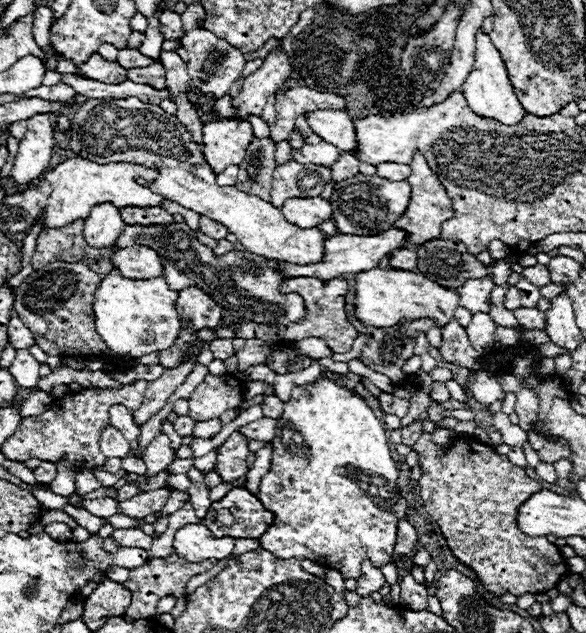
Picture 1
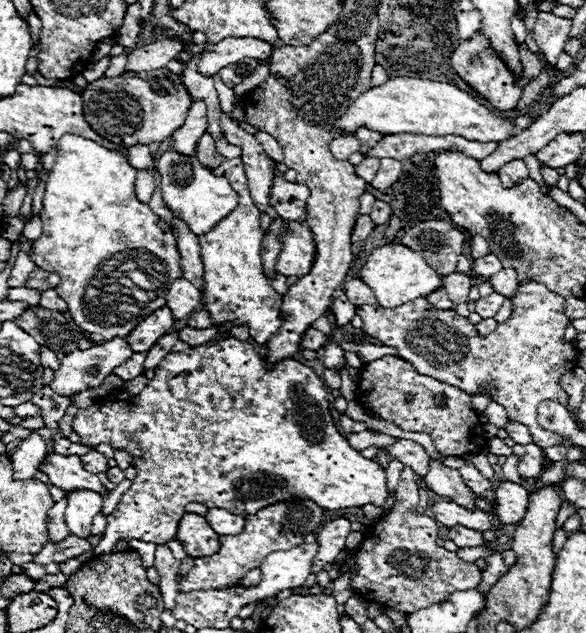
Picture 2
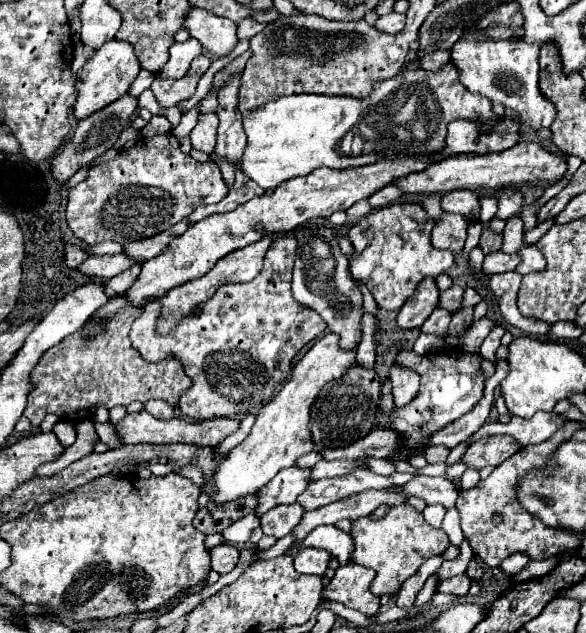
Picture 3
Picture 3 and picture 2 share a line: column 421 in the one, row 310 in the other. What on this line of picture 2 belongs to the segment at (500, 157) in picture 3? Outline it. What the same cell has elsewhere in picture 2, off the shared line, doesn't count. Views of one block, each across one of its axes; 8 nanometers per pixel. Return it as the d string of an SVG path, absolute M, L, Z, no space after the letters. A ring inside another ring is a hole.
M178 278L170 284L166 294L166 306L172 308L174 320L188 318L196 308L200 308L200 304L202 304L202 294L192 282Z

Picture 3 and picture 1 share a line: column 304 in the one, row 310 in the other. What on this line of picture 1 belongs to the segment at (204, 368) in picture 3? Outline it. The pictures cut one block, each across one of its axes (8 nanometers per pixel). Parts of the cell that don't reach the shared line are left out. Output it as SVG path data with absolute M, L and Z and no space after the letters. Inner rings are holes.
M290 278L284 284L284 292L300 292L300 296L304 296L304 304L306 304L306 318L302 324L290 324L288 328L280 328L280 340L282 342L292 342L292 340L300 340L306 336L316 336L322 338L332 352L342 354L348 352L352 348L352 342L356 340L358 332L356 328L348 322L346 318L346 310L344 310L344 298L348 292L348 282L344 278L332 278L332 280L320 280L320 278Z

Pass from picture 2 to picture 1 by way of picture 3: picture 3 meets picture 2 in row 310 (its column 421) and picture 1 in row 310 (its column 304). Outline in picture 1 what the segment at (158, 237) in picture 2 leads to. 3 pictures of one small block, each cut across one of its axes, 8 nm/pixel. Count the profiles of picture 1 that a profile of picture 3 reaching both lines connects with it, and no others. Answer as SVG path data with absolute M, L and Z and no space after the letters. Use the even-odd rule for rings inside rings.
M112 268L94 292L96 332L112 348L112 354L126 358L140 358L170 348L182 330L174 308L176 296L178 292L170 290L166 280L130 280Z

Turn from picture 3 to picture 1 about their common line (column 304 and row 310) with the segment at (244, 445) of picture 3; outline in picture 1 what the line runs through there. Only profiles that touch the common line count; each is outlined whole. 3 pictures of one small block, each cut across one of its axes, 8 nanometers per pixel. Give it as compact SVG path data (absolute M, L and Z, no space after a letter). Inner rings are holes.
M372 268L354 276L354 318L360 320L364 326L392 326L398 324L402 318L416 320L418 316L428 316L436 322L436 326L442 328L444 324L448 324L448 320L452 320L456 306L456 292L446 290L420 272Z

